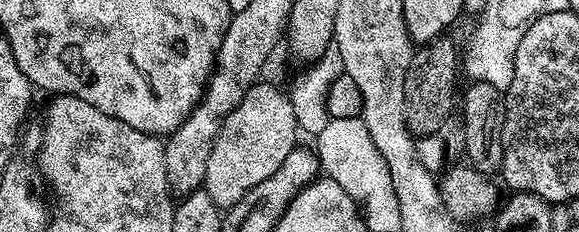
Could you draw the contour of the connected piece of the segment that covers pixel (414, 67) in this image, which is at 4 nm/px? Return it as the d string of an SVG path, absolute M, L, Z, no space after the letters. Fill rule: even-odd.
M439 36L419 45L411 53L410 63L404 72L404 120L406 127L415 136L434 136L438 129L456 110L456 90L454 94L454 77L458 70L454 67L460 50L454 47L450 36Z

